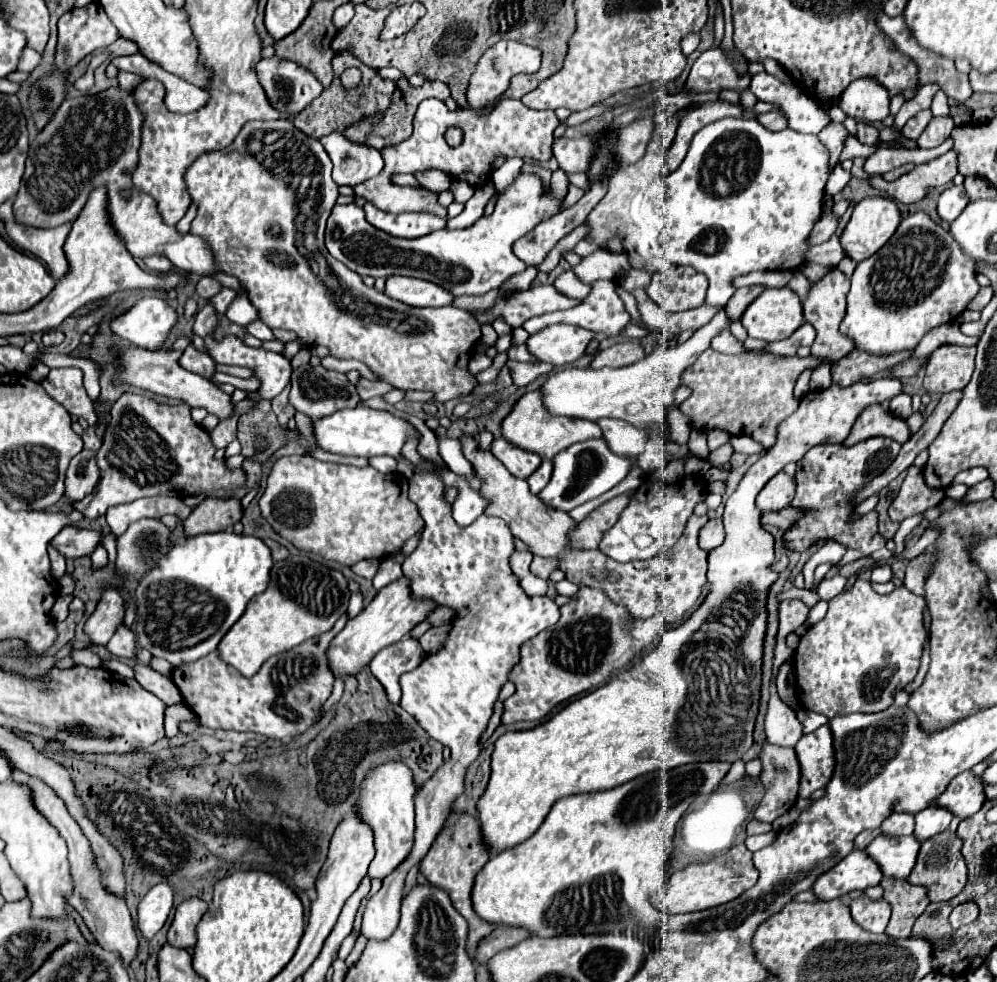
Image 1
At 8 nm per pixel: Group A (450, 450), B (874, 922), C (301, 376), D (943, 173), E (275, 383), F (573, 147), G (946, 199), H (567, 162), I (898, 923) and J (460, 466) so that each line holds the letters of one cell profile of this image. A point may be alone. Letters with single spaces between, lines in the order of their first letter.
A J
B
C
D
E
F H
G
I

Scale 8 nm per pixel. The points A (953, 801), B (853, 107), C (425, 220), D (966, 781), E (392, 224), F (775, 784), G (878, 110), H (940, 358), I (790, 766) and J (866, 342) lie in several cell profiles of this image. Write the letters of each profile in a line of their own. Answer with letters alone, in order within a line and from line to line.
A D
B G
C E
F I
H
J

